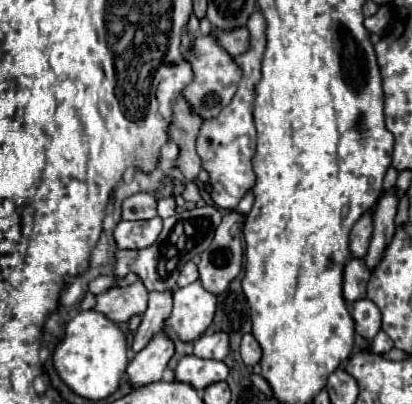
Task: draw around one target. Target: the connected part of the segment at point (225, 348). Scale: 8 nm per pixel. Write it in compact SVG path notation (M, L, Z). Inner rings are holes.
M215 333L215 335L203 335L193 345L193 355L201 359L225 359L229 353L229 335L227 333Z

